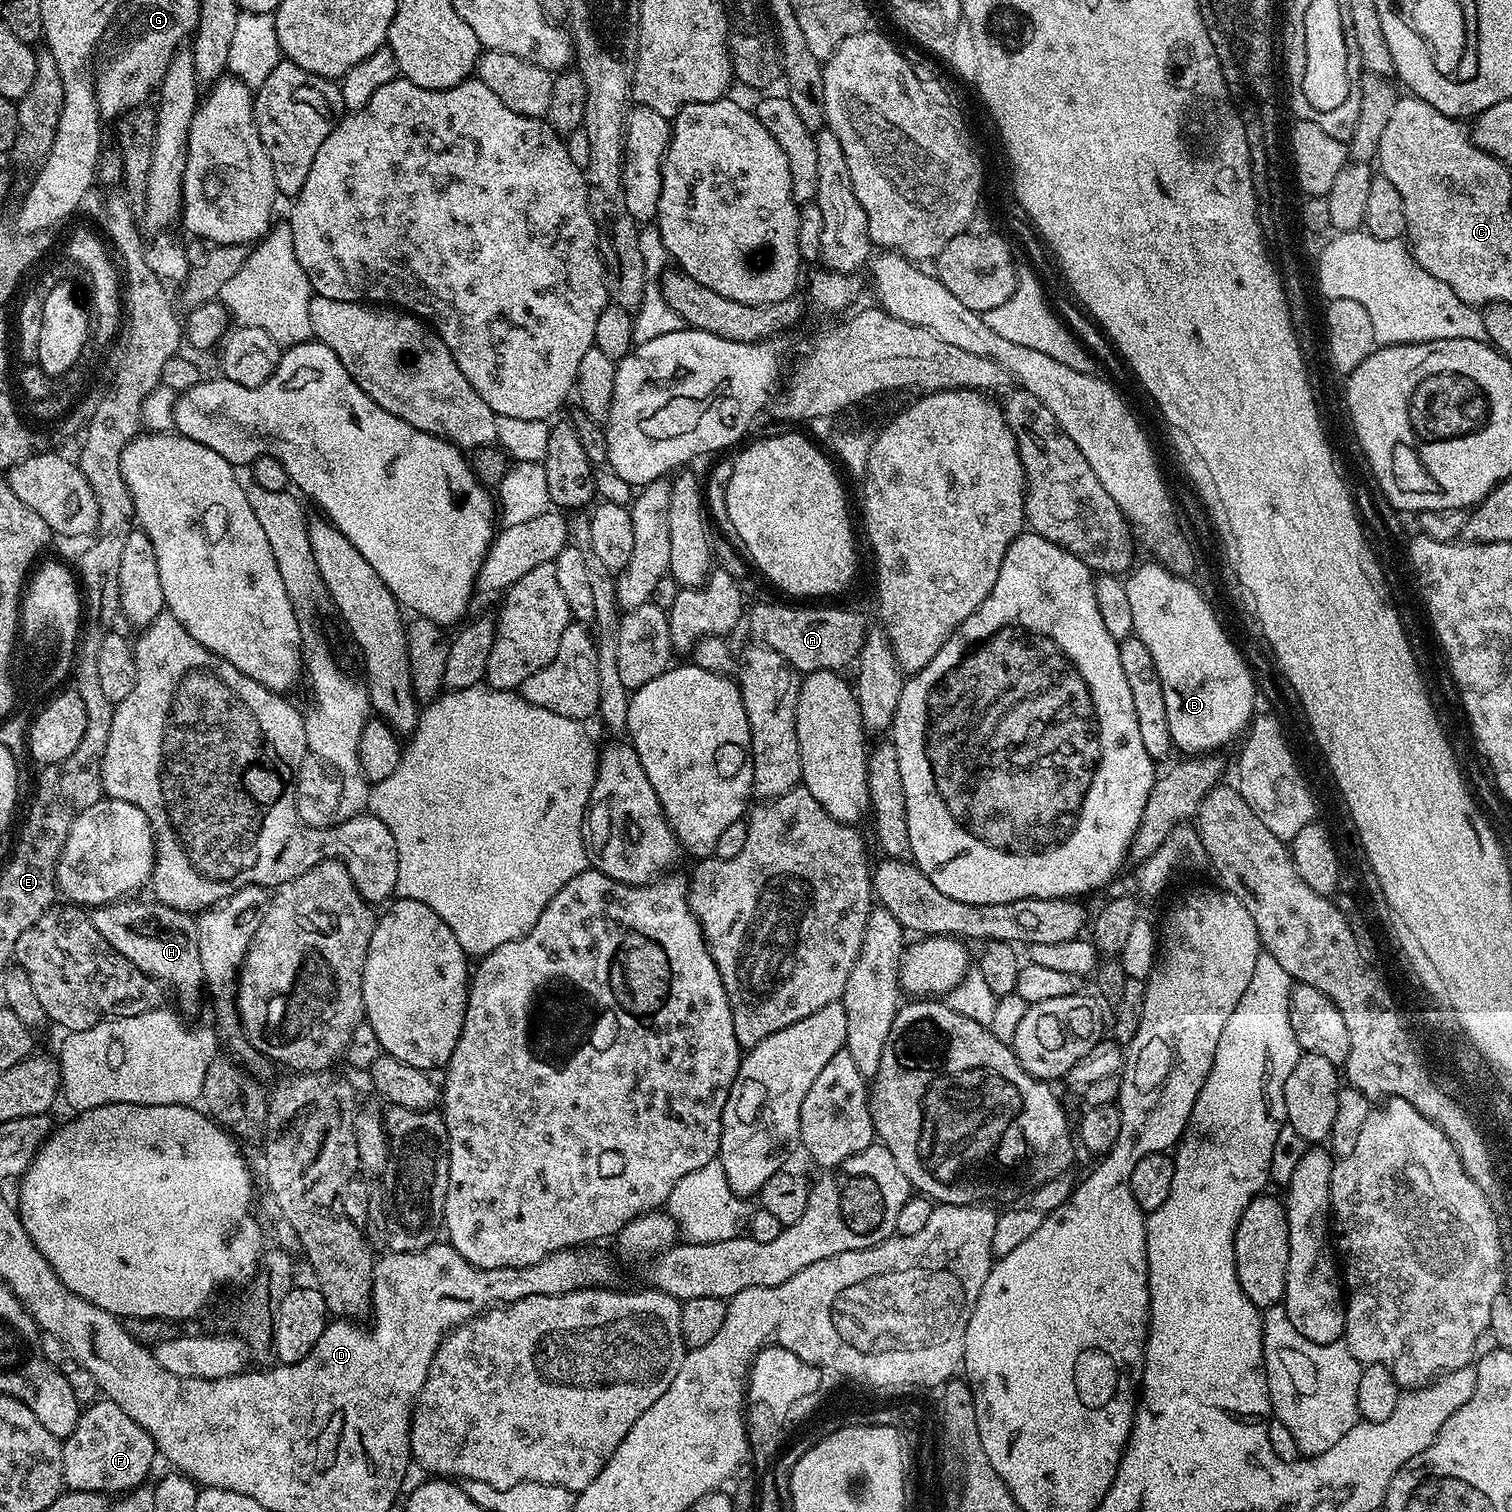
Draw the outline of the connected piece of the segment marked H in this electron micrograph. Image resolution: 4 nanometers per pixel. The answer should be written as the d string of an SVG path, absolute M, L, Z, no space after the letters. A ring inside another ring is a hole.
M121 898L110 904L93 907L90 912L92 925L98 930L98 934L102 934L102 938L106 938L106 942L110 942L110 946L114 946L114 950L118 950L118 954L122 954L122 958L134 962L138 970L142 970L161 985L169 984L176 995L176 1004L181 1008L179 1011L185 1017L192 1016L200 1008L200 992L202 996L202 989L205 987L202 958L198 955L196 916L191 912L161 904L152 898L136 899L140 898Z

